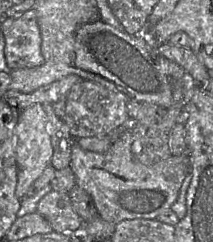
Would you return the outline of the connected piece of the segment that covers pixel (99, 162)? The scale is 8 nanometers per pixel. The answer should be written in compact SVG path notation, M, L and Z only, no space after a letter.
M127 130L104 153L86 151L76 140L71 149L70 167L76 185L92 197L99 216L112 224L134 218L156 219L177 200L182 182L190 173L186 154L171 155L166 160L145 166L134 159L131 145L132 132Z

